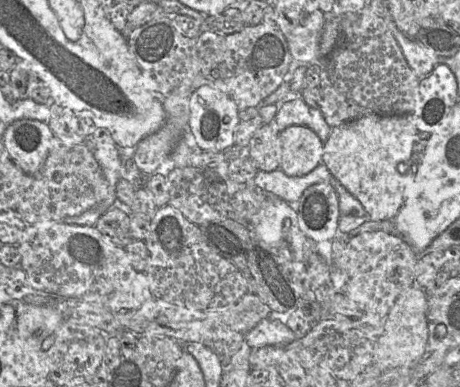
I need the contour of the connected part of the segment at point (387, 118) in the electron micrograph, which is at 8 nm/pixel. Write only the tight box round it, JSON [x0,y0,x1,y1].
[322,113,418,221]

